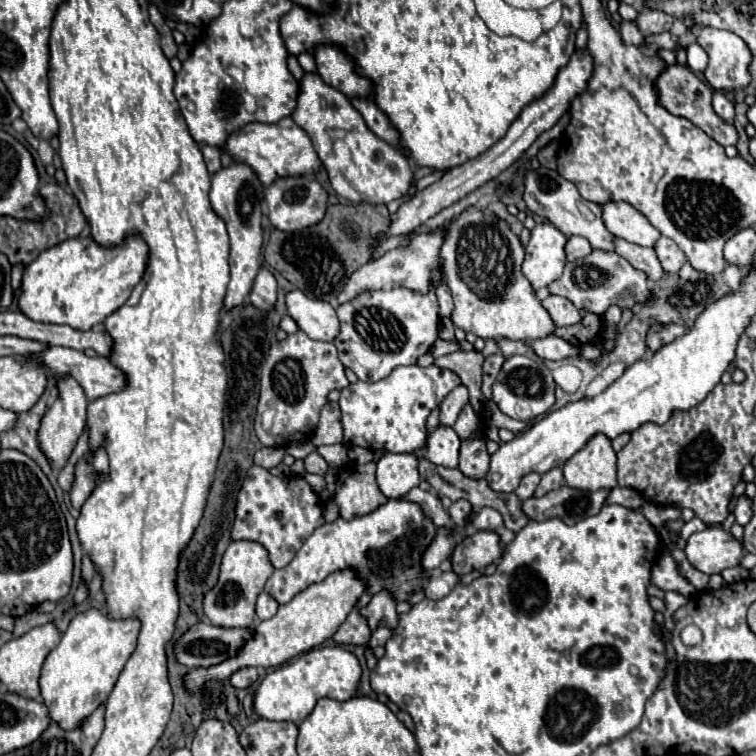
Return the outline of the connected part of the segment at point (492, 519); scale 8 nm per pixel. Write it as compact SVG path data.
M483 507L479 515L473 519L473 527L477 531L497 531L499 527L503 527L503 517L499 511Z

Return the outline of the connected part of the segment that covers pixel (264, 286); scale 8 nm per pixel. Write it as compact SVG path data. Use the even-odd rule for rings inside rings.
M261 267L255 281L253 281L249 301L257 309L267 311L267 309L271 309L275 305L275 299L277 299L277 281L275 281L273 273L267 267Z

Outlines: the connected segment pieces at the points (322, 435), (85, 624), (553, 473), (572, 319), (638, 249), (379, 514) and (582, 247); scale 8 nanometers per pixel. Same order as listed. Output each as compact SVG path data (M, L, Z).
M327 403L321 409L319 425L311 437L313 445L335 445L343 443L343 427L341 427L341 411L337 403Z
M97 609L79 613L61 637L61 643L47 655L39 687L49 717L65 731L79 729L83 721L107 701L119 673L131 657L141 623L137 619L107 619Z
M551 469L549 473L545 473L543 477L541 477L541 483L537 485L537 489L535 489L535 493L533 493L533 497L543 497L545 493L549 493L549 491L553 491L553 489L559 489L563 485L563 473L561 473L561 469Z
M547 295L541 305L547 309L547 313L551 315L553 323L557 327L567 327L567 325L575 325L577 321L581 321L579 309L565 297L559 295Z
M615 237L613 243L615 243L615 253L625 257L633 267L645 271L653 281L659 281L665 275L665 271L661 269L653 249L641 247L641 245L633 245L633 243L629 243L629 241L621 239L621 237Z
M391 499L389 503L381 505L373 513L355 517L351 521L345 521L339 517L333 523L325 523L325 525L317 527L313 531L313 535L305 541L305 545L297 551L293 561L287 567L277 569L269 577L265 591L277 603L283 605L283 603L291 601L297 593L307 589L311 583L323 581L329 573L345 569L345 567L353 567L355 571L359 571L359 577L365 579L367 591L363 593L355 611L349 615L349 621L337 629L333 639L337 643L367 645L371 631L369 631L367 621L359 615L359 609L363 605L367 605L371 595L375 595L383 587L391 589L399 601L405 601L411 593L415 593L423 587L427 577L421 571L421 555L433 541L435 531L437 531L437 527L433 525L431 519L425 517L421 507L417 503L409 503L405 499Z
M567 237L567 243L565 243L565 255L567 255L567 261L585 257L585 255L589 255L591 251L593 251L593 249L591 249L589 241L585 241L583 237Z

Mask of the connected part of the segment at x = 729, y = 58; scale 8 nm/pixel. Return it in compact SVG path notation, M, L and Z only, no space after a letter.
M701 29L697 35L697 43L709 55L709 65L707 65L703 75L705 75L705 81L715 91L743 91L751 83L749 65L751 65L753 57L751 57L751 51L741 37L737 37L735 33L729 33L725 29Z

